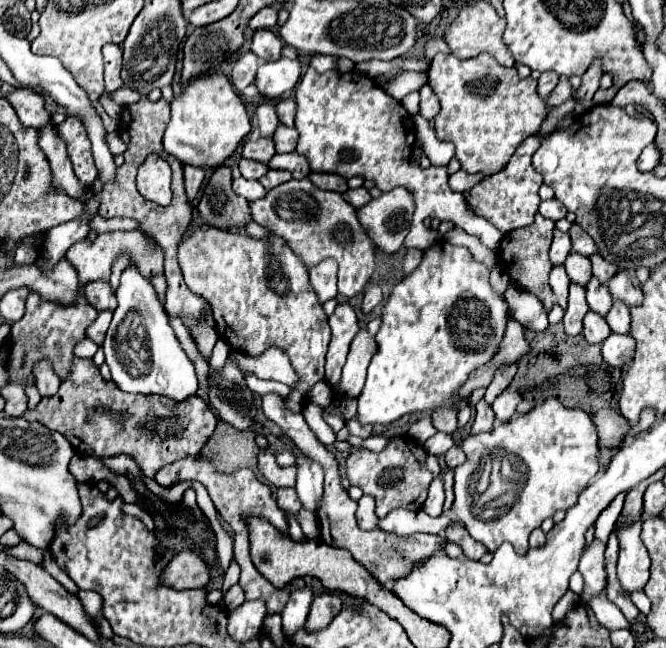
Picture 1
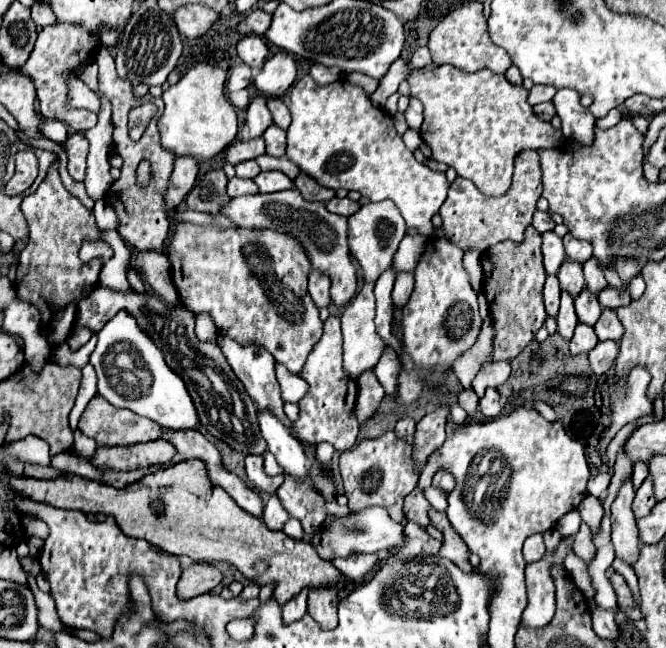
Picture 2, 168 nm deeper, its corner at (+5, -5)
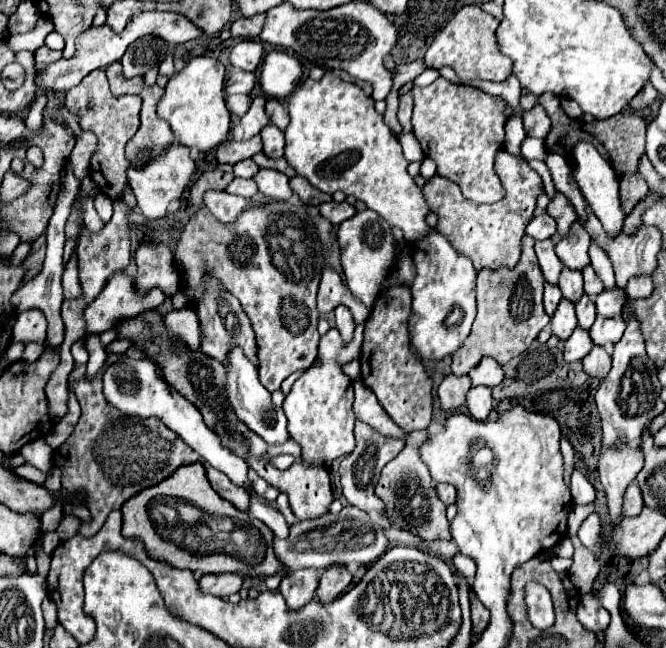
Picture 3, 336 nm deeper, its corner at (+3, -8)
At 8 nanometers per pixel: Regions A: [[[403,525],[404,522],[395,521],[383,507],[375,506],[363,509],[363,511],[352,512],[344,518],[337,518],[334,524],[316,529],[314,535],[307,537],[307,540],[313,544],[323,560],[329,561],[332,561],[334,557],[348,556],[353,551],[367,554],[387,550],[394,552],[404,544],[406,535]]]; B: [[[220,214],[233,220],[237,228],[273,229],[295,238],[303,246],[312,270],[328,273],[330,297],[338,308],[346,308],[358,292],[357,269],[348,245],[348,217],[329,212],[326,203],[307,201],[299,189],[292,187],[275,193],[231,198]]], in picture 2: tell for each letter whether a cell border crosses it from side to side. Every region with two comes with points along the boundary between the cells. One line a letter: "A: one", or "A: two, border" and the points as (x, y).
A: one
B: one

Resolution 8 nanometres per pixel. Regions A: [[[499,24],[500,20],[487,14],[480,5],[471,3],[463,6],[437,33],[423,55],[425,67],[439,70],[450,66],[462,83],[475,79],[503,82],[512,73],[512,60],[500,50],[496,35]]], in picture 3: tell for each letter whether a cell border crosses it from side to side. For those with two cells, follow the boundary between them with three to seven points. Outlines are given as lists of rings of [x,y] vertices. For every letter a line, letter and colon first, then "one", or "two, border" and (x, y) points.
A: one

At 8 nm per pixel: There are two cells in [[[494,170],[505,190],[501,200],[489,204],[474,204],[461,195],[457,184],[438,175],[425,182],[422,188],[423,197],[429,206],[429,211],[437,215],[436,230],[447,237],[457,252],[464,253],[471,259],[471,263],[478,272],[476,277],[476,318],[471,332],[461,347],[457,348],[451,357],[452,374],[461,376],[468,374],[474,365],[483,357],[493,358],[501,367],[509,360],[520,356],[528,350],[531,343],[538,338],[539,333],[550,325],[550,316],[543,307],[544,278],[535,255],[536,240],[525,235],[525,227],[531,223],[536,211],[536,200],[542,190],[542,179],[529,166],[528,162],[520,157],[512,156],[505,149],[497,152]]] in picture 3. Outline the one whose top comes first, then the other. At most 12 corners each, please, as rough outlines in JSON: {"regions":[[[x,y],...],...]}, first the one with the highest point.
{"regions":[[[497,152],[501,200],[474,204],[438,175],[423,197],[476,272],[515,268],[542,179]],[[536,240],[476,277],[476,318],[451,357],[501,367],[550,325]]]}

